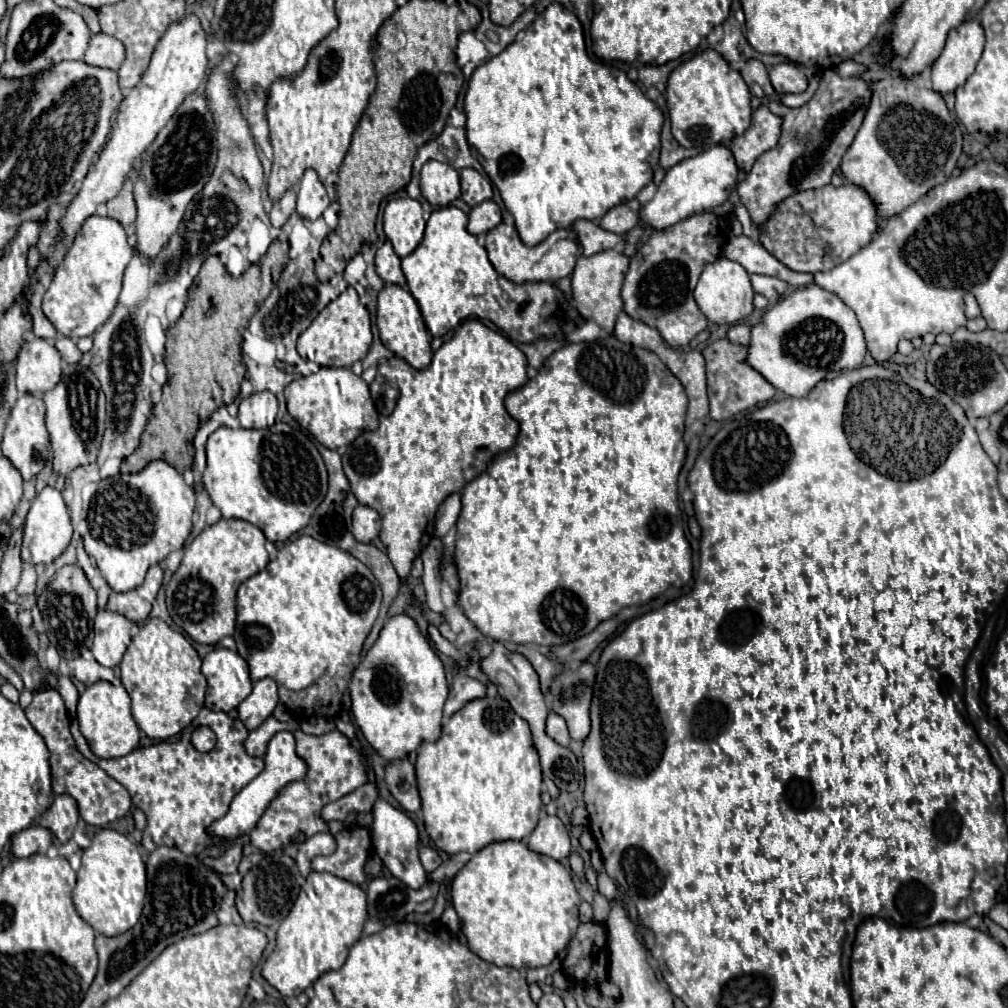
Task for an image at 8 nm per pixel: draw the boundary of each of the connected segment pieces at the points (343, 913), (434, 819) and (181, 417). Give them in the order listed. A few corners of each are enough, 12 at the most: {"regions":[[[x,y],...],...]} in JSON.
{"regions":[[[310,872],[262,976],[300,996],[344,964],[366,894]],[[502,698],[424,742],[416,780],[438,850],[538,824],[528,722]],[[208,256],[166,330],[168,381],[122,472],[192,466],[234,402],[242,334],[275,287]]]}

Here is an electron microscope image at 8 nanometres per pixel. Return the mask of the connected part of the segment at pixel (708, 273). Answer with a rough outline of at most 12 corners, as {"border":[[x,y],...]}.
{"border":[[734,260],[704,268],[694,300],[712,324],[754,312],[750,274]]}

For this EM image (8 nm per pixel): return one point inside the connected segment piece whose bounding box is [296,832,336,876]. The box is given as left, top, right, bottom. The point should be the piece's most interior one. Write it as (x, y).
(322, 844)

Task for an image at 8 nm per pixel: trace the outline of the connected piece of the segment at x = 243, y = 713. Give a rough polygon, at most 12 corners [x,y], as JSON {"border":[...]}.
{"border":[[272,678],[254,684],[238,714],[248,730],[258,728],[276,708]]}

